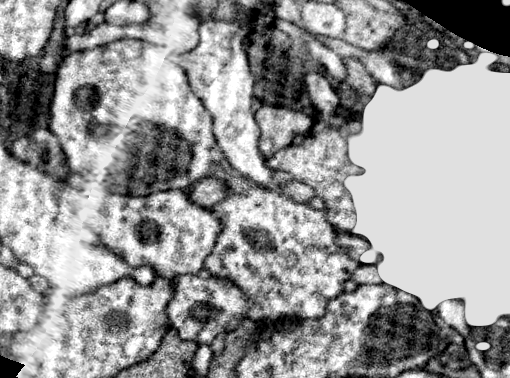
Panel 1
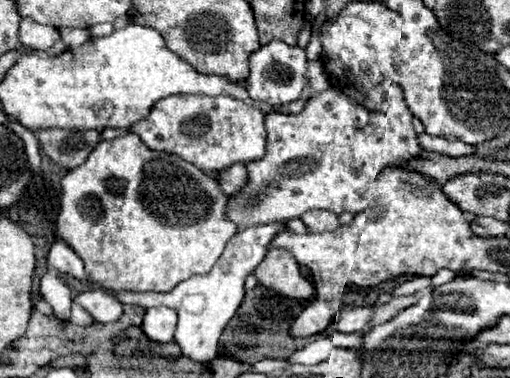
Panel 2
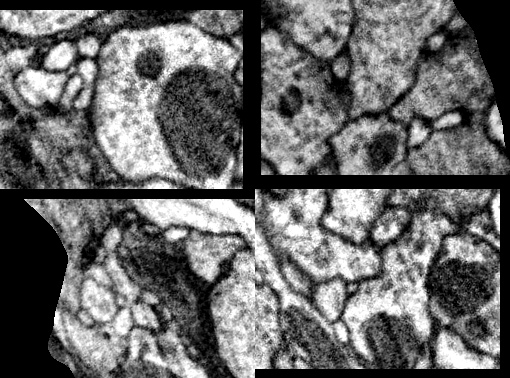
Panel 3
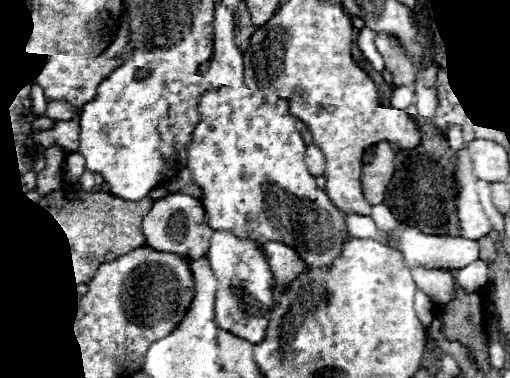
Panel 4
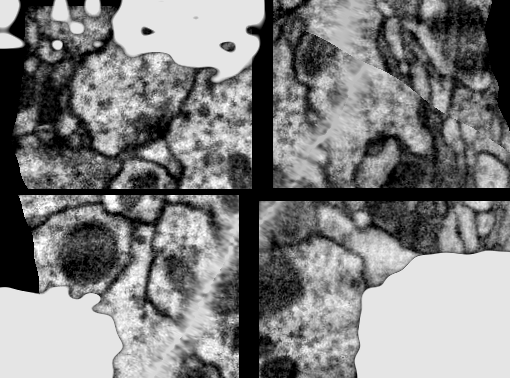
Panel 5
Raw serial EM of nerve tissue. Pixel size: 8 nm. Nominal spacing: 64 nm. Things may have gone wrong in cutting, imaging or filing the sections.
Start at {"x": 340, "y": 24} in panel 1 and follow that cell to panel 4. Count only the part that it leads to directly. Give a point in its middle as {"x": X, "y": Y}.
{"x": 491, "y": 162}

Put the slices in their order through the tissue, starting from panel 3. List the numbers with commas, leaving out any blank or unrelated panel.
3, 1, 2, 5, 4

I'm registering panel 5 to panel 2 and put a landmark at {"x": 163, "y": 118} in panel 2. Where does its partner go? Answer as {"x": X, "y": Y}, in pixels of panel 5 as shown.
{"x": 172, "y": 303}

